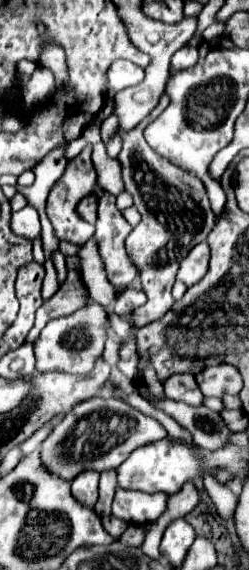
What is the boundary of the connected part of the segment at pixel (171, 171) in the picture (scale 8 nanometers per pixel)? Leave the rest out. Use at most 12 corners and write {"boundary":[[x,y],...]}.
{"boundary":[[123,135],[125,191],[141,213],[127,237],[147,303],[139,327],[175,303],[179,263],[215,227],[203,181]]}

